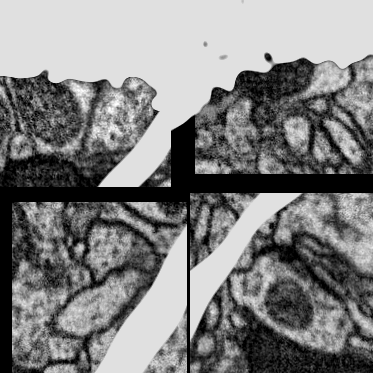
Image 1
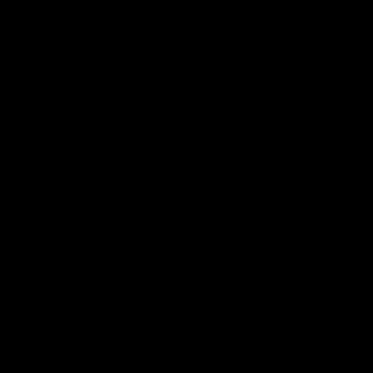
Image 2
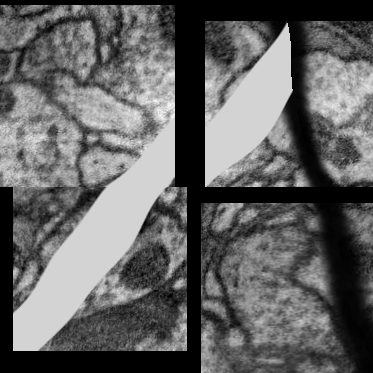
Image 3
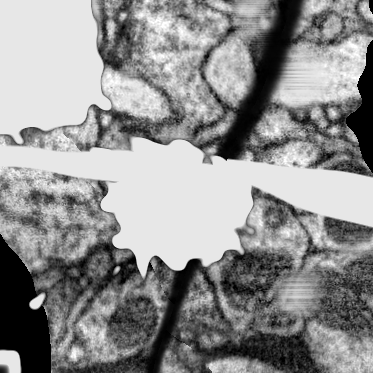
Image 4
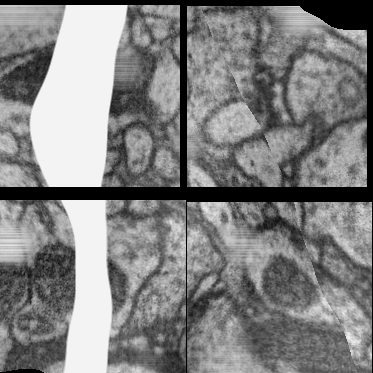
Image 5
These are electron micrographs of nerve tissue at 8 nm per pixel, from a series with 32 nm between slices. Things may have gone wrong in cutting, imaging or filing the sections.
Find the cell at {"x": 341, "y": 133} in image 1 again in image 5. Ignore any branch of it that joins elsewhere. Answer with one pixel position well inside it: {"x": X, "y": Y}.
{"x": 215, "y": 210}

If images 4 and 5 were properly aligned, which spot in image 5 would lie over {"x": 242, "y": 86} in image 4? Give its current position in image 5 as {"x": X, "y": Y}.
{"x": 159, "y": 99}

